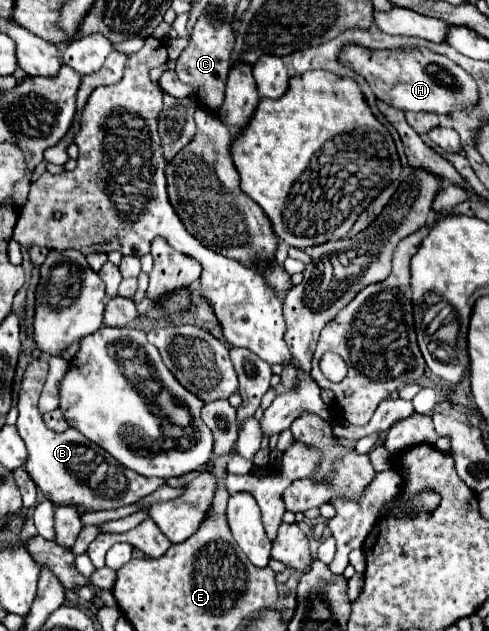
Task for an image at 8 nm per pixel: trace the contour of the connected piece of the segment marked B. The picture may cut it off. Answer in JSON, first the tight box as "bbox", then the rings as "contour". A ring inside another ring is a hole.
{"bbox":[17,359,163,511],"contour":[[[33,359],[27,365],[21,381],[19,399],[17,399],[17,409],[19,409],[17,431],[25,441],[29,453],[23,467],[49,501],[61,505],[77,503],[91,511],[99,511],[99,509],[131,505],[137,499],[153,493],[159,485],[163,485],[163,479],[143,477],[139,473],[129,471],[127,467],[117,463],[117,459],[113,459],[107,451],[103,451],[99,445],[85,439],[85,435],[81,435],[77,429],[67,429],[63,433],[51,431],[43,423],[41,413],[37,411],[37,399],[45,383],[45,375],[47,375],[47,361],[41,363],[39,359]]]}

